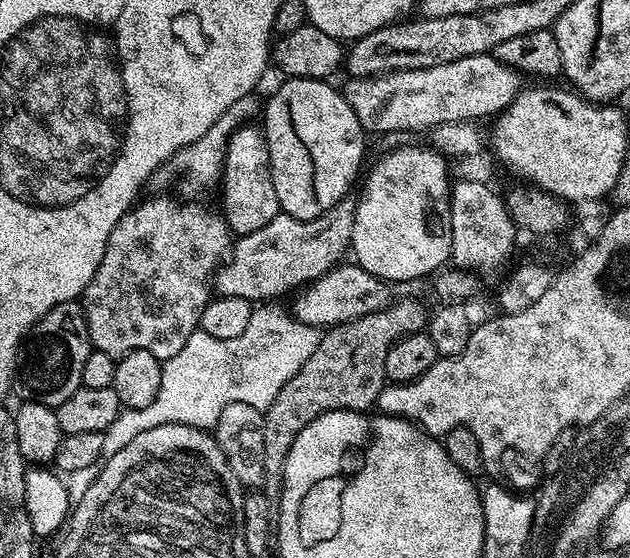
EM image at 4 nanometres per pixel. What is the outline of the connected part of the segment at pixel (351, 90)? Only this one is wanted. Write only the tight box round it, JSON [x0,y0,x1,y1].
[344,53,524,135]

